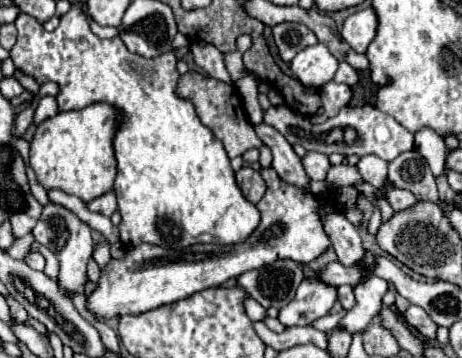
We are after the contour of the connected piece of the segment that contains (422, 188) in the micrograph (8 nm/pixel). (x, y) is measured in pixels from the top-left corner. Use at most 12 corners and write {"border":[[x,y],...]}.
{"border":[[409,150],[389,162],[395,188],[439,202],[427,160]]}

